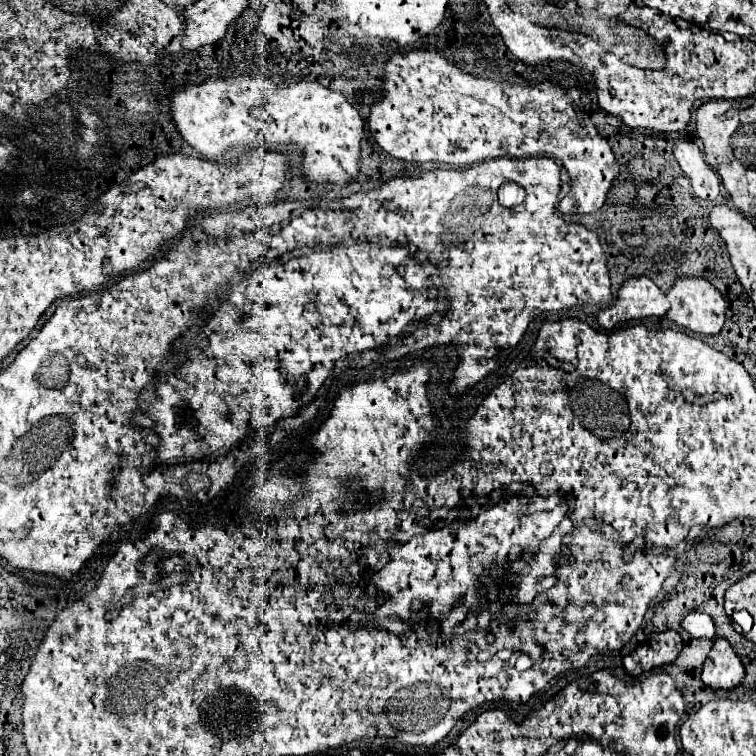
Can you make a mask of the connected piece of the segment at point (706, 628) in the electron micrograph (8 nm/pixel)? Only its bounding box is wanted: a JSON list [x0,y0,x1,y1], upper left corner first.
[680,610,714,636]

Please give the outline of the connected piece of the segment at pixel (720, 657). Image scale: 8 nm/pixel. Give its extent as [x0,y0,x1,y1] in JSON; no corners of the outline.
[702,644,744,690]

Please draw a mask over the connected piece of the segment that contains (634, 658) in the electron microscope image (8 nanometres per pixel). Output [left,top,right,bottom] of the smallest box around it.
[624,630,682,676]

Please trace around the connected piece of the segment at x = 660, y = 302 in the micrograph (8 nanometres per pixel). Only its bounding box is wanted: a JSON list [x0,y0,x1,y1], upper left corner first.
[596,276,668,330]

